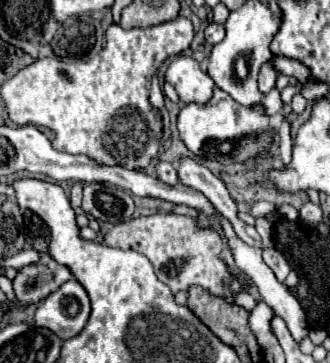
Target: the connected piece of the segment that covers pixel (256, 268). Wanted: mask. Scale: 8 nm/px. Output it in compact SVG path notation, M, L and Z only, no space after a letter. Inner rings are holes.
M222 218L222 232L224 232L224 236L228 238L228 246L230 246L230 250L232 250L232 256L234 256L236 266L256 284L256 288L258 288L258 292L262 294L264 302L266 302L276 314L280 314L280 316L284 318L284 322L286 322L286 326L288 326L292 338L294 338L296 342L302 342L302 340L308 336L308 324L306 324L306 314L304 314L300 302L288 292L288 288L286 288L284 284L280 284L280 282L276 280L274 272L264 264L264 260L262 260L262 250L244 244L244 242L234 234L234 230L232 230L232 226L230 226L230 222L228 222L226 218Z

